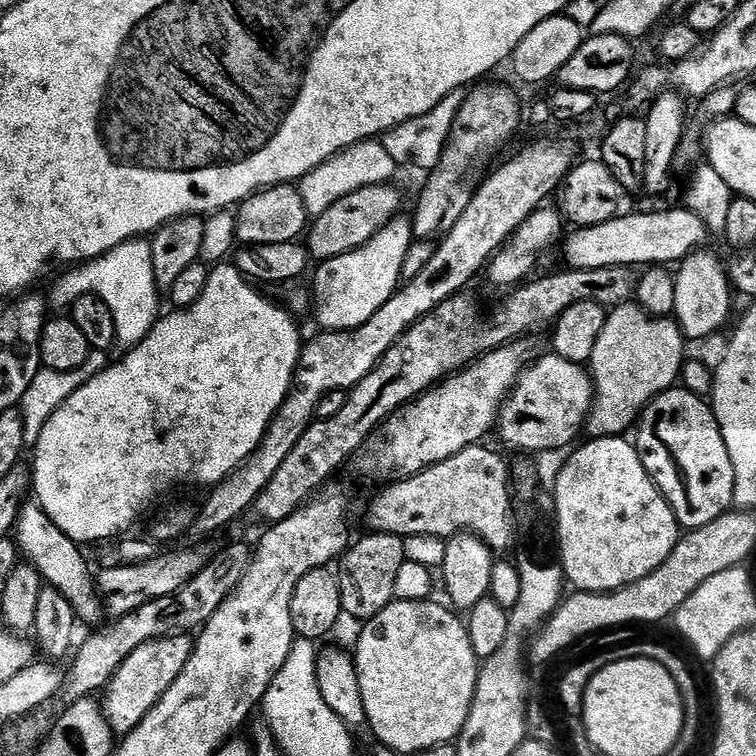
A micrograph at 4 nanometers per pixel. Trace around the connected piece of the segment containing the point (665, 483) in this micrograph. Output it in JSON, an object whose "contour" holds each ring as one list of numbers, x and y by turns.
{"contour":[[673,386,660,396,655,396,644,409,635,429,636,452,642,458,646,474,655,482,656,489,666,498,676,515,681,529,701,528,714,518,729,511,734,504,734,466,722,438,722,430,716,421,716,413,709,401,696,396,683,386]]}

